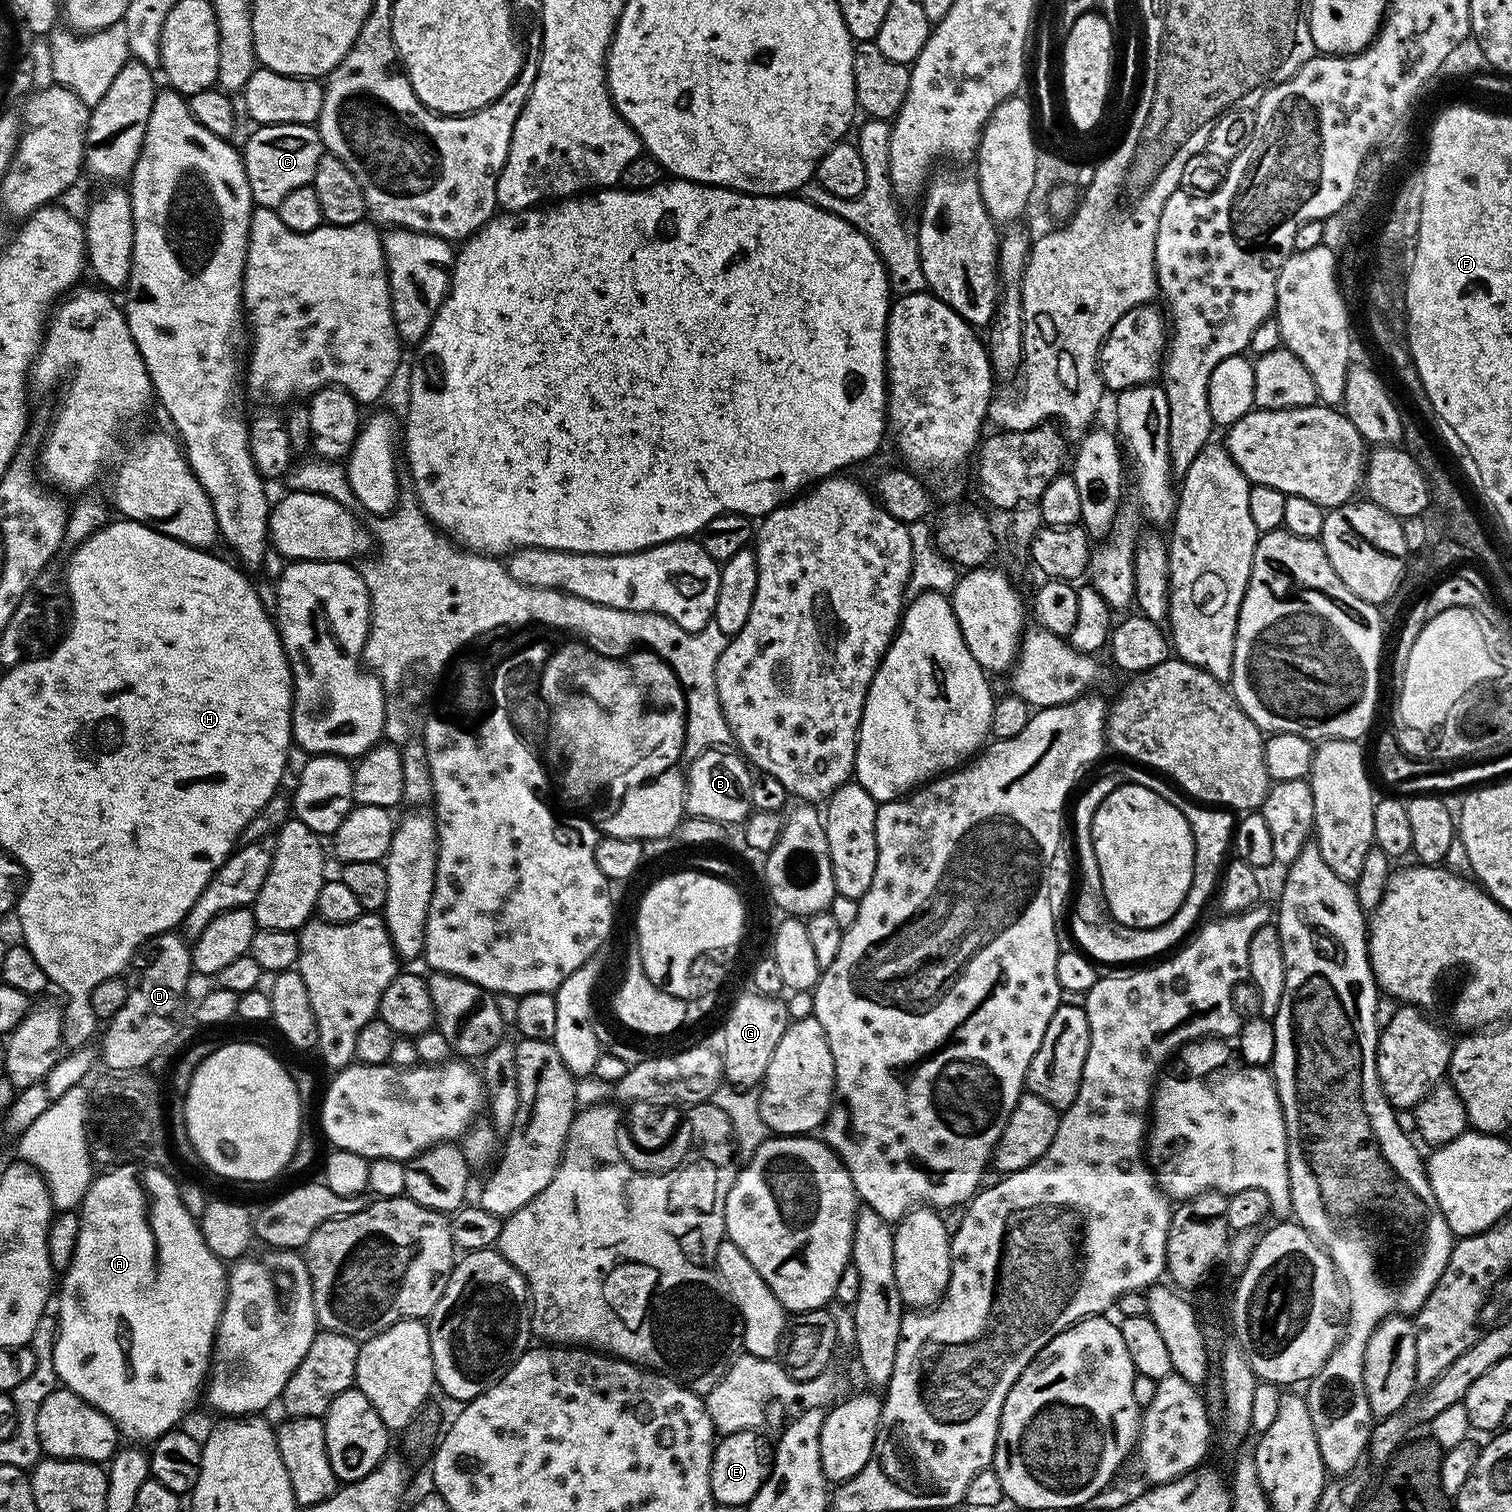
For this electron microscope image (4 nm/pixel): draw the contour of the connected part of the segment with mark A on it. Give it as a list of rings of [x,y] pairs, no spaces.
[[[123,1164],[121,1168],[104,1170],[93,1179],[92,1184],[88,1187],[88,1193],[84,1196],[84,1202],[80,1205],[78,1211],[80,1214],[80,1229],[78,1230],[78,1246],[76,1253],[72,1259],[72,1267],[63,1273],[62,1280],[64,1285],[60,1288],[60,1320],[58,1316],[58,1331],[54,1336],[52,1346],[52,1361],[54,1362],[54,1370],[56,1371],[56,1379],[65,1388],[69,1388],[74,1394],[78,1394],[86,1402],[90,1402],[90,1406],[94,1406],[102,1414],[106,1414],[106,1418],[110,1418],[116,1423],[116,1430],[121,1437],[130,1439],[132,1442],[144,1442],[140,1440],[148,1440],[154,1442],[159,1436],[165,1436],[167,1432],[173,1431],[177,1427],[176,1424],[192,1407],[196,1404],[196,1399],[201,1399],[202,1389],[205,1387],[206,1381],[210,1375],[210,1365],[214,1359],[214,1349],[216,1347],[216,1334],[220,1330],[220,1317],[224,1315],[224,1297],[226,1295],[226,1264],[225,1261],[217,1258],[210,1250],[210,1246],[206,1246],[206,1242],[200,1233],[200,1225],[197,1217],[188,1213],[186,1206],[182,1206],[182,1198],[180,1197],[180,1189],[177,1181],[172,1181],[168,1177],[169,1173],[162,1168],[153,1168],[151,1166],[141,1166],[139,1164]]]

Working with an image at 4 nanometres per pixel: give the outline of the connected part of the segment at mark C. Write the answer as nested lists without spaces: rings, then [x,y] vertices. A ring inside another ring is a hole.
[[[262,124],[253,129],[244,144],[242,174],[248,180],[253,205],[276,209],[286,194],[312,183],[326,149],[311,124]]]

